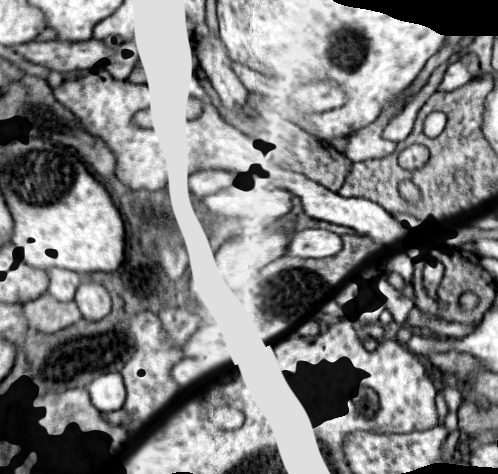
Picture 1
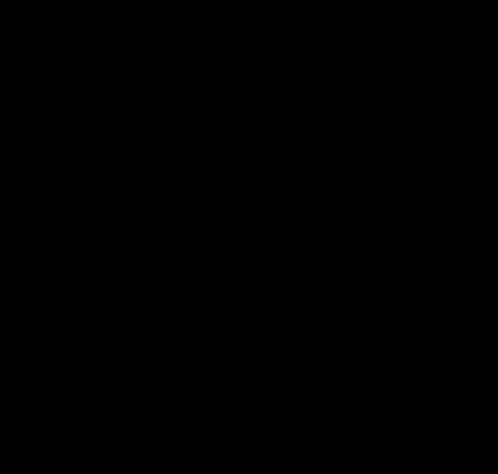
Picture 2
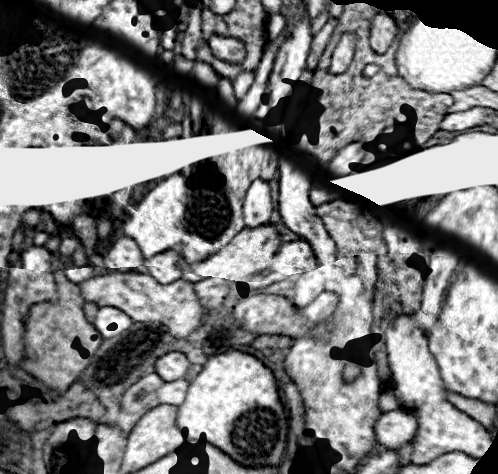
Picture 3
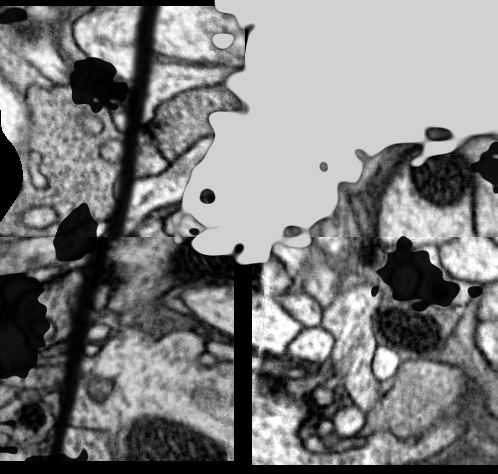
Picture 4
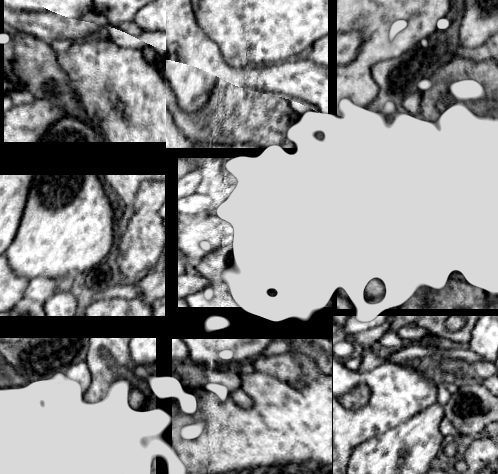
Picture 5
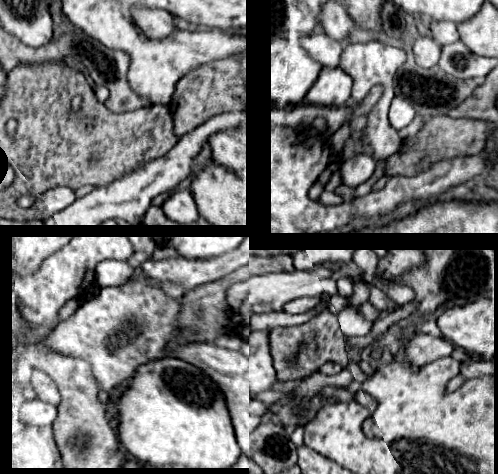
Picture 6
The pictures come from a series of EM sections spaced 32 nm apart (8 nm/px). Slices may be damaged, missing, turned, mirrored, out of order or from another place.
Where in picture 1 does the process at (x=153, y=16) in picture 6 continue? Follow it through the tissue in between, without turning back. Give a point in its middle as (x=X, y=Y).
(x=316, y=99)

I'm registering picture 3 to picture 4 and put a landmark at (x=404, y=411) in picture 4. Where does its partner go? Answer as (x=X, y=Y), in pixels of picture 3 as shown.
(x=56, y=321)

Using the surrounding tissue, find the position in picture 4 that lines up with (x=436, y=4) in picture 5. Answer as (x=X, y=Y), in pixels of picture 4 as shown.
(x=83, y=32)

